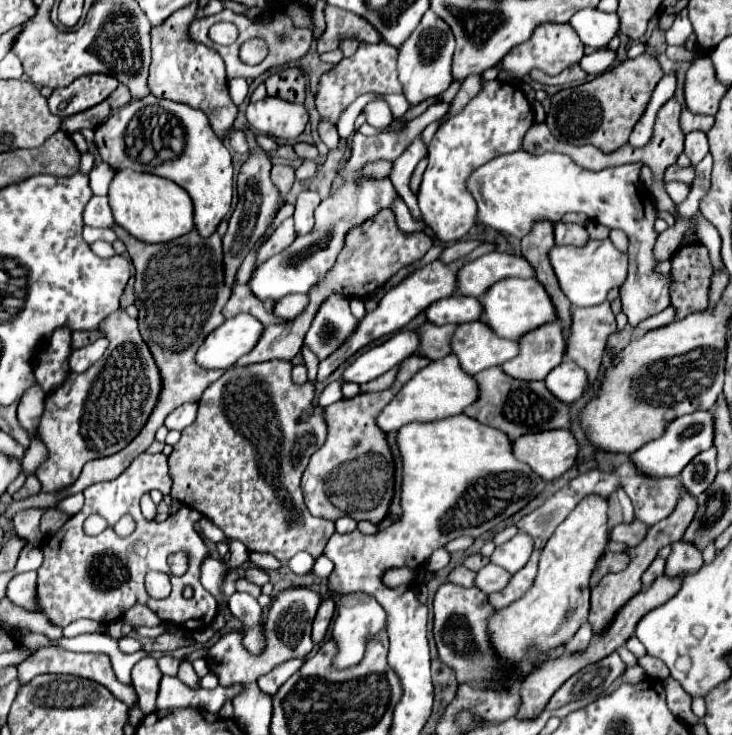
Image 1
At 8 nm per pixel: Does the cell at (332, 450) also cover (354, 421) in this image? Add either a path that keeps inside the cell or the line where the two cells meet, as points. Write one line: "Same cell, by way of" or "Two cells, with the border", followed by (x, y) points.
Same cell, by way of (343, 433)

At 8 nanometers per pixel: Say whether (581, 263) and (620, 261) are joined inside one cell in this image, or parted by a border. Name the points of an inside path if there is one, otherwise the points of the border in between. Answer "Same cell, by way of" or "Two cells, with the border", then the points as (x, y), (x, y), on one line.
Same cell, by way of (598, 271)

